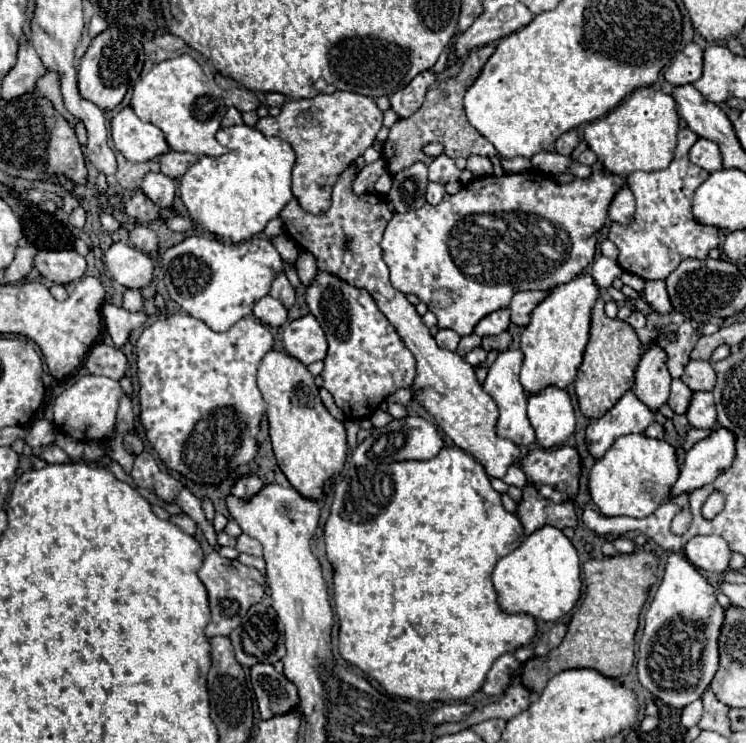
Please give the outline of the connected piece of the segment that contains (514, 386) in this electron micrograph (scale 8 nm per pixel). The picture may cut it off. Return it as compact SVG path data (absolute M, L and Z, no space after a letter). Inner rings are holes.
M505 350L497 356L497 360L489 366L489 374L487 374L487 380L483 382L483 388L485 392L497 402L499 406L499 422L497 422L497 434L501 438L509 438L513 440L517 446L529 446L535 442L535 432L529 424L529 418L527 418L527 394L523 392L521 384L519 384L519 370L521 370L521 360L523 360L523 354L521 350Z

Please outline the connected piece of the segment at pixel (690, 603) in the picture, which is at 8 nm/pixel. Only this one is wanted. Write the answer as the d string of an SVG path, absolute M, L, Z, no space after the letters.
M681 554L669 556L663 582L645 614L645 628L639 642L637 676L639 684L663 704L683 710L709 688L719 666L719 628L723 606L715 598L715 588Z

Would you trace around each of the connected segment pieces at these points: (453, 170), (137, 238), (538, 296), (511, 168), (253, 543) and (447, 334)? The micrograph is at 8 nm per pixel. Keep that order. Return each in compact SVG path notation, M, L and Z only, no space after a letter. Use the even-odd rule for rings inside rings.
M437 156L431 164L429 164L429 180L431 182L439 182L439 184L447 184L447 182L457 182L461 176L461 170L457 168L455 160L449 156Z
M135 226L135 230L129 232L129 240L147 254L159 250L159 236L149 226Z
M527 290L527 292L515 292L509 310L511 310L511 322L517 326L527 326L531 312L537 304L541 304L549 296L547 290Z
M513 158L513 160L503 160L503 170L509 174L517 174L517 172L529 172L533 166L527 158Z
M241 534L237 538L237 546L235 548L239 552L245 552L245 554L251 554L251 556L257 556L257 558L263 558L263 546L255 538L251 538L247 534Z
M439 330L435 334L435 342L437 342L437 346L441 346L445 350L455 352L457 350L457 344L459 344L459 334L455 334L453 330Z

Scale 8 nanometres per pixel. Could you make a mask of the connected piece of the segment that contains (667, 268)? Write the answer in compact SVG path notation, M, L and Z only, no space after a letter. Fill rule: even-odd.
M681 128L677 134L677 148L673 162L659 172L633 172L627 176L627 184L637 200L635 218L629 224L611 222L607 238L619 248L619 266L643 280L665 280L681 260L699 258L705 260L709 250L719 244L719 230L713 226L699 226L693 220L691 204L699 184L707 180L707 172L689 160L691 146L699 136Z

